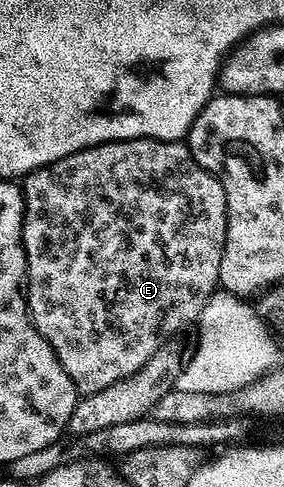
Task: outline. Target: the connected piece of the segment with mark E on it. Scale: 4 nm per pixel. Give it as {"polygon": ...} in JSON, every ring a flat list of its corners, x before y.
{"polygon":[[113,140,97,144,32,170,21,181,20,187,26,203,22,245,26,251,26,305,30,308,30,319,38,333,50,343,56,358,60,358,60,366,68,370,68,378,72,378,82,396,91,396,104,390,104,386,112,386,112,382,120,382,136,374,146,365,148,358,156,354,156,350,173,341,177,332,197,321,208,298,219,287,218,275,226,241,224,186,220,186,214,175,203,170,185,143,177,140]]}

